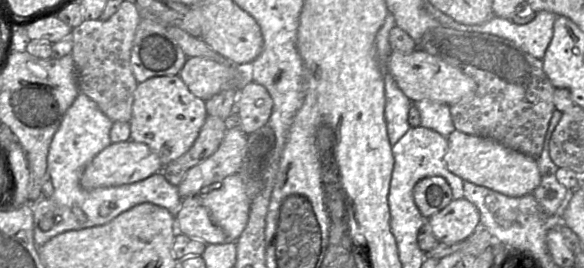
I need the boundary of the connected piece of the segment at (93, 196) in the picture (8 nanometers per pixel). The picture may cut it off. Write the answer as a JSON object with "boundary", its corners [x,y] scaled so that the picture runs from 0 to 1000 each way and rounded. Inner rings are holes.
{"boundary":[[[137,343],[113,414],[89,515],[80,586],[80,649],[89,675],[92,716],[86,739],[70,728],[50,757],[57,791],[57,877],[63,925],[108,866],[185,836],[207,795],[243,757],[279,772],[298,810],[305,795],[313,743],[303,698],[291,687],[277,642],[228,687],[158,709],[139,694],[137,668],[147,619],[190,537],[188,485],[193,459],[159,373]]]}

